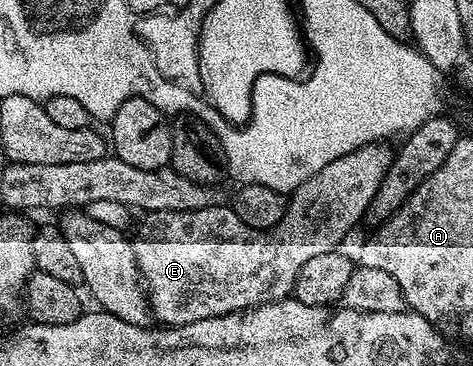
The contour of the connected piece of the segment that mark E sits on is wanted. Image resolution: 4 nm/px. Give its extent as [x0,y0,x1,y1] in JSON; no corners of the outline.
[132,142,395,328]

